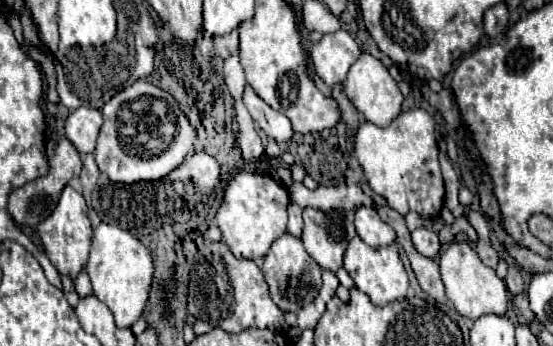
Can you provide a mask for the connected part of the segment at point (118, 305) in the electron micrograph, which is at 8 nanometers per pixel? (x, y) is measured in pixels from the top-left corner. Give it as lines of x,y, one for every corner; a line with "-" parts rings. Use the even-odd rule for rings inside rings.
101,222
93,232
91,256
85,270
91,278
93,294
109,306
109,310
115,316
115,324
119,328
129,328
141,316
147,304
153,278
151,256
149,250
143,246
143,242
117,226

